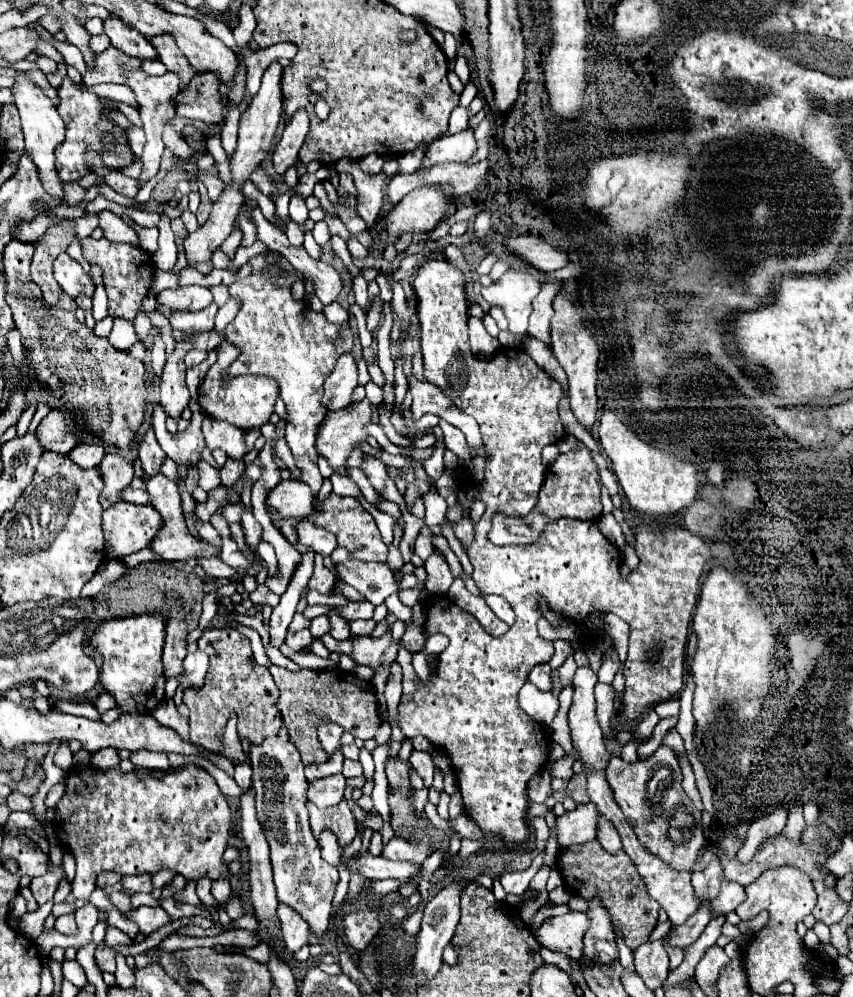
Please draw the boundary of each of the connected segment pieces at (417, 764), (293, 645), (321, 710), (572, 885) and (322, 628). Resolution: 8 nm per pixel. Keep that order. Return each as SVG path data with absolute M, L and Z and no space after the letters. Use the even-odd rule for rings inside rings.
M413 751L409 763L411 763L411 767L421 775L425 787L429 789L431 783L433 783L433 771L435 771L435 765L433 765L431 755L429 755L429 753L423 753L423 751Z
M289 631L287 639L285 639L285 643L289 645L289 649L295 651L295 653L309 651L311 649L311 641L313 641L313 637L311 637L309 631L297 631L297 633Z
M271 665L271 675L279 687L279 713L287 723L287 729L291 731L291 741L297 745L301 759L305 765L311 763L325 763L329 761L329 755L323 751L319 739L317 739L317 727L319 719L331 719L333 723L339 723L345 731L349 731L353 737L367 739L373 737L375 731L381 725L379 719L379 703L375 697L375 691L369 689L369 681L343 675L343 681L321 681L321 671L301 669L297 673L291 673L283 667Z
M589 841L585 845L571 845L563 849L561 855L557 857L557 867L565 881L565 887L573 895L585 899L599 897L603 901L603 905L611 915L611 927L621 931L623 941L631 951L649 941L649 935L657 925L659 903L649 897L641 875L635 871L635 863L627 859L625 851L611 855L603 851L603 847L597 841Z
M327 615L317 617L317 619L313 619L313 621L311 621L311 629L309 629L309 631L313 633L313 637L317 637L317 639L319 639L323 633L327 633L327 629L329 629L329 627L327 627L327 621L329 621L329 617L327 617Z

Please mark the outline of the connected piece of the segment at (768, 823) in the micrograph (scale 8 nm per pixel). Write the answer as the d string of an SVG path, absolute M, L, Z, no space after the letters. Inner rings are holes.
M783 807L775 809L769 815L759 817L747 831L747 839L745 845L737 851L737 859L739 863L749 863L753 859L753 855L757 853L757 847L763 845L767 839L775 837L777 833L783 831L783 827L787 825L787 811Z

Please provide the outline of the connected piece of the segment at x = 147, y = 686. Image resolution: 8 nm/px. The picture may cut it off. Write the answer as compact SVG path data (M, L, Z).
M131 615L125 619L111 619L101 623L89 639L89 645L103 657L99 681L103 689L115 699L121 713L149 713L165 699L163 675L163 639L165 623L161 615Z

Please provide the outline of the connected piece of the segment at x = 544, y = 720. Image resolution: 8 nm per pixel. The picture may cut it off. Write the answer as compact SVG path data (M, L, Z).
M525 683L519 691L519 705L537 723L549 726L559 709L559 699L553 693L541 693L533 683Z

